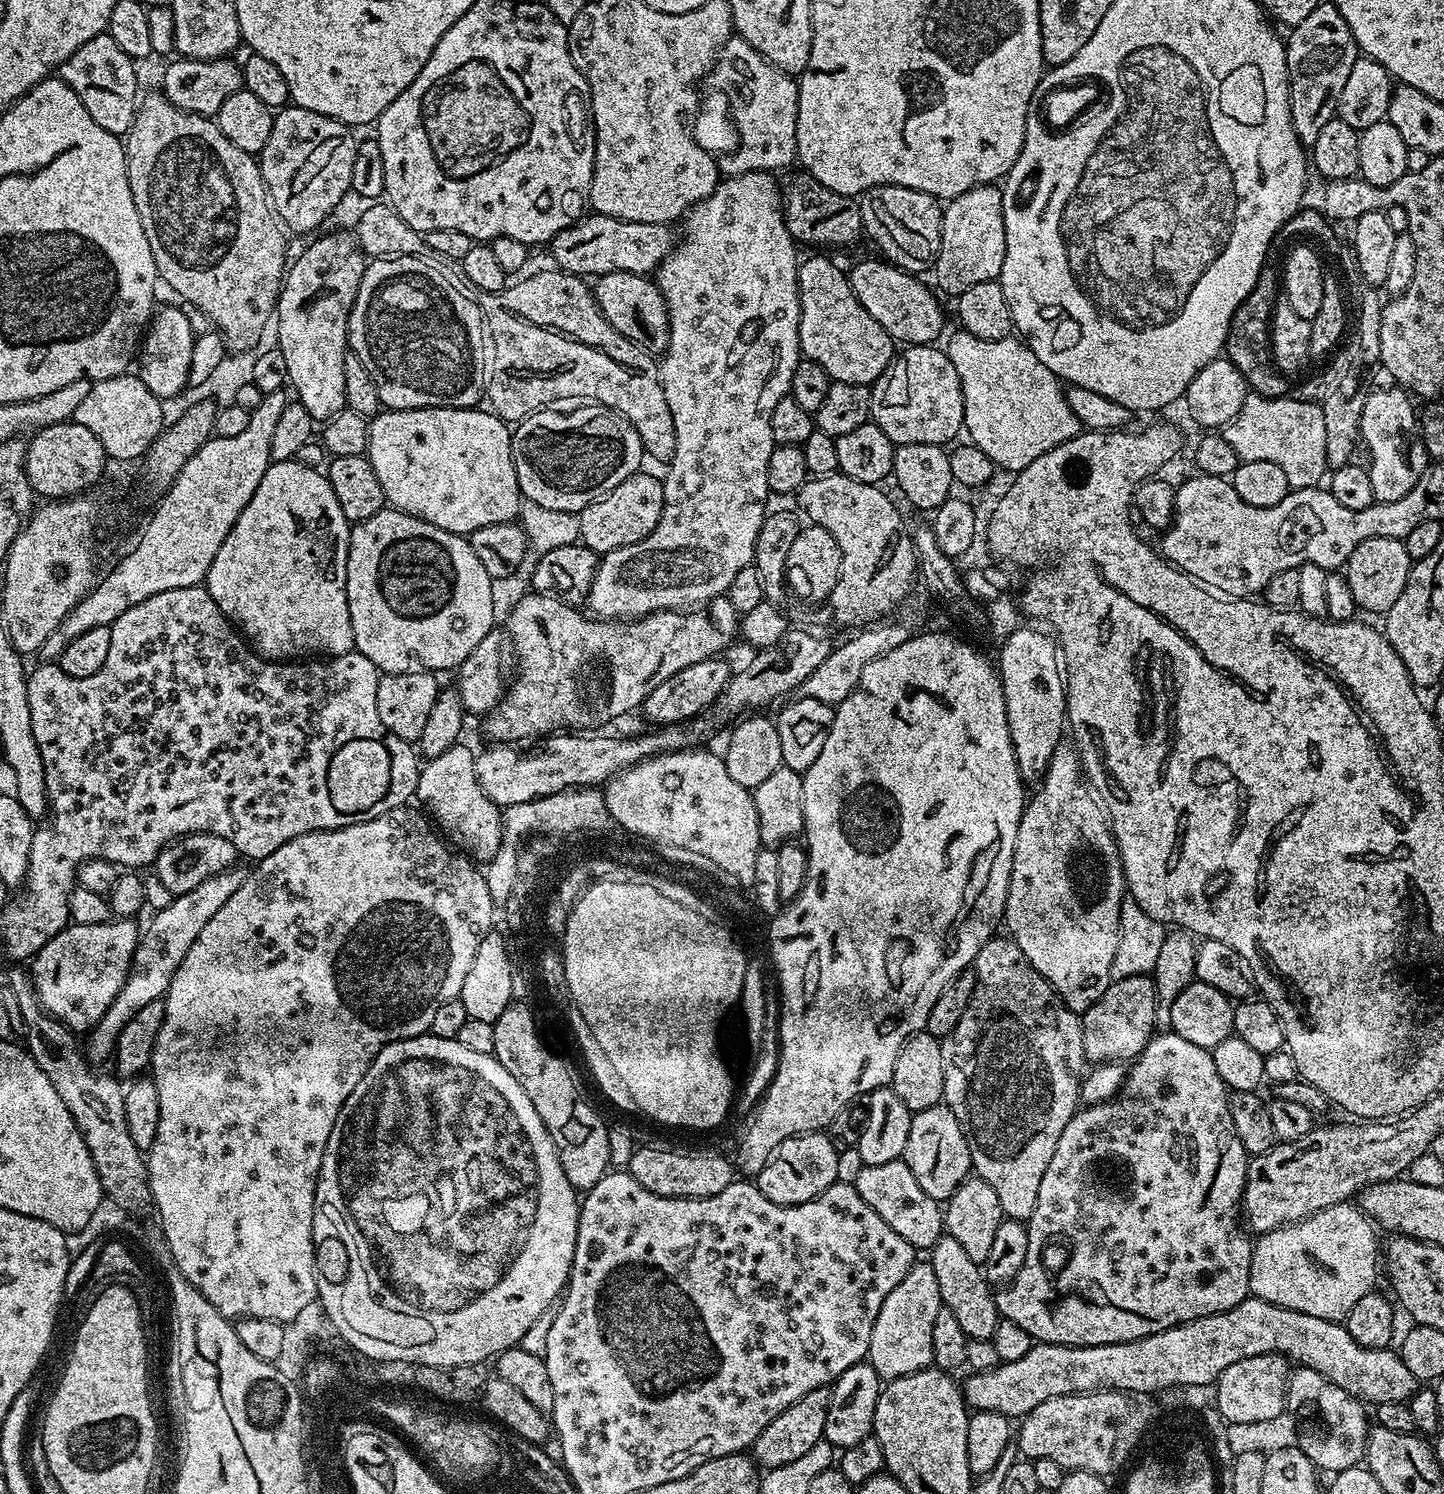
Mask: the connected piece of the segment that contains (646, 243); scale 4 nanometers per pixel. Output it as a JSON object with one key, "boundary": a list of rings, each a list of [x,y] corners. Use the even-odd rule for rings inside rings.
{"boundary":[[[596,212],[560,231],[550,241],[550,249],[561,271],[581,278],[614,271],[647,275],[653,273],[675,247],[676,237],[672,230],[667,224],[630,222]]]}

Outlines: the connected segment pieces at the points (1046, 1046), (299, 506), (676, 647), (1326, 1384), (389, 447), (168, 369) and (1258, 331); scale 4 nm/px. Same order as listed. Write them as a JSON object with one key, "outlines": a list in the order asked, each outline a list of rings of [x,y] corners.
{"outlines":[[[[993,935],[991,940],[984,943],[982,950],[978,950],[976,955],[974,971],[976,985],[974,986],[974,994],[970,994],[970,1006],[966,1006],[962,1018],[958,1018],[958,1026],[954,1026],[951,1034],[940,1040],[942,1062],[944,1063],[943,1103],[948,1105],[954,1118],[958,1118],[958,1122],[962,1126],[962,1134],[966,1134],[975,1175],[979,1179],[985,1180],[990,1186],[990,1190],[994,1190],[994,1194],[998,1194],[998,1206],[1002,1206],[1007,1219],[1026,1222],[1032,1217],[1038,1206],[1038,1186],[1042,1186],[1042,1174],[1046,1174],[1046,1166],[1050,1166],[1050,1158],[1054,1158],[1058,1138],[1062,1138],[1062,1130],[1066,1130],[1066,1122],[1070,1122],[1070,1118],[1078,1111],[1078,1105],[1082,1100],[1080,1086],[1086,1061],[1082,1050],[1080,1016],[1069,1010],[1062,1002],[1060,995],[1050,986],[1050,982],[1046,982],[1046,978],[1042,978],[1042,974],[1038,974],[1038,970],[1034,970],[1034,966],[1030,966],[1030,958],[1026,958],[1026,954],[1022,954],[1020,947],[1007,935]]],[[[296,459],[278,460],[269,464],[266,474],[262,474],[262,482],[258,482],[258,490],[254,490],[254,498],[246,502],[246,510],[238,514],[238,522],[234,522],[230,534],[226,534],[226,542],[222,542],[218,554],[214,554],[214,562],[210,562],[210,570],[206,577],[210,598],[216,603],[221,614],[239,629],[243,639],[251,645],[256,655],[273,662],[288,662],[293,658],[331,658],[355,649],[354,626],[350,622],[350,606],[346,598],[349,531],[350,522],[342,514],[342,506],[338,506],[338,498],[334,498],[334,490],[321,469],[300,464]]],[[[555,594],[527,595],[513,606],[506,627],[511,647],[513,644],[520,655],[520,673],[513,684],[511,681],[507,685],[504,695],[482,720],[489,741],[497,744],[528,742],[561,730],[596,730],[599,724],[608,724],[635,708],[637,711],[650,690],[654,690],[654,686],[662,686],[670,674],[678,674],[678,670],[686,670],[686,666],[694,666],[694,662],[719,657],[723,653],[720,651],[732,639],[737,639],[742,619],[741,613],[730,606],[727,595],[711,600],[706,608],[708,616],[704,610],[661,610],[639,620],[583,616],[576,609],[579,607]]],[[[1297,1367],[1288,1378],[1286,1408],[1289,1413],[1296,1415],[1296,1420],[1300,1423],[1298,1447],[1321,1473],[1335,1474],[1350,1470],[1364,1460],[1370,1412],[1364,1401],[1357,1396],[1346,1394],[1342,1386],[1334,1386],[1334,1382],[1318,1374],[1318,1370]]],[[[479,407],[471,408],[416,408],[382,410],[378,415],[371,417],[368,425],[368,451],[366,453],[370,466],[374,466],[374,474],[378,474],[378,482],[382,482],[384,499],[398,512],[405,512],[417,516],[420,520],[430,522],[447,532],[467,534],[478,530],[482,526],[491,524],[507,524],[515,521],[520,515],[522,497],[518,478],[512,461],[512,432],[509,425],[491,411],[479,412]]],[[[175,303],[164,304],[155,309],[148,327],[138,344],[138,375],[146,382],[146,390],[157,396],[162,402],[168,402],[188,386],[192,374],[192,351],[197,336],[190,330],[190,321]]],[[[1266,262],[1260,268],[1256,285],[1246,294],[1246,298],[1234,310],[1228,333],[1224,339],[1223,355],[1242,374],[1253,393],[1270,397],[1287,397],[1290,381],[1272,361],[1272,312],[1276,309],[1276,301],[1281,295],[1282,272],[1272,262]]]]}

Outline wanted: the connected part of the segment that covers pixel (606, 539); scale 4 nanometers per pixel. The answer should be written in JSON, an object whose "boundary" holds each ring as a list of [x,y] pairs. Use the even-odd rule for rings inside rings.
{"boundary":[[[647,470],[636,472],[630,478],[618,482],[614,490],[605,496],[599,496],[590,502],[580,513],[580,539],[579,543],[585,544],[597,554],[613,552],[622,546],[630,546],[642,542],[658,526],[662,518],[664,505],[664,485],[661,477],[651,476]]]}

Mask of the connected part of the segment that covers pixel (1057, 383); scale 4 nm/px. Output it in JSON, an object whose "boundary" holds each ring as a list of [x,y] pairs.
{"boundary":[[[963,330],[948,340],[946,351],[950,362],[954,362],[954,370],[958,370],[958,378],[964,395],[964,426],[963,431],[968,432],[967,439],[978,445],[996,463],[997,469],[1004,468],[1009,474],[1021,472],[1034,458],[1042,458],[1044,452],[1062,446],[1070,438],[1080,435],[1082,425],[1074,416],[1064,397],[1066,388],[1059,376],[1055,376],[1028,348],[1027,343],[1020,338],[1007,340],[979,340],[974,334]]]}

